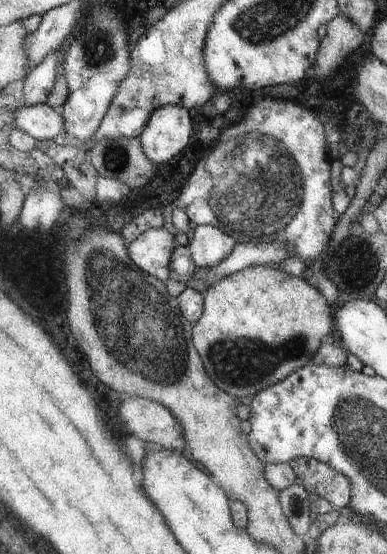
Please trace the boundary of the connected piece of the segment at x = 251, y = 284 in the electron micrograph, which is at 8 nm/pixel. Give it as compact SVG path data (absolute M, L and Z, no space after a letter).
M263 265L246 267L210 285L203 295L204 306L202 316L200 316L198 322L193 323L195 329L192 330L192 334L194 335L195 347L196 350L199 350L199 354L203 358L203 365L206 367L207 373L211 375L211 379L216 383L216 386L219 386L223 391L227 391L234 398L242 398L244 396L254 397L255 394L262 393L269 386L283 381L290 373L294 373L295 370L302 368L303 365L312 362L314 354L318 352L318 348L322 344L322 338L332 332L332 322L334 322L332 320L332 308L326 302L323 293L306 283L306 275L290 276L282 268L276 269Z

